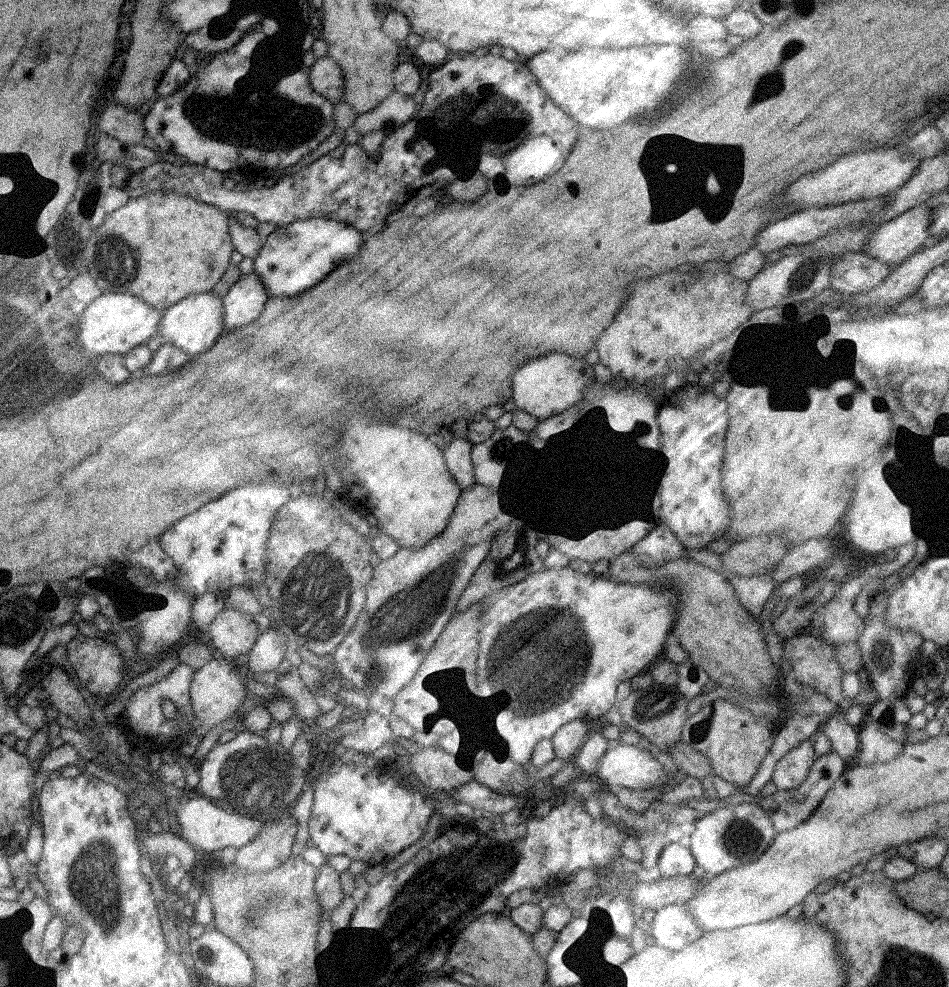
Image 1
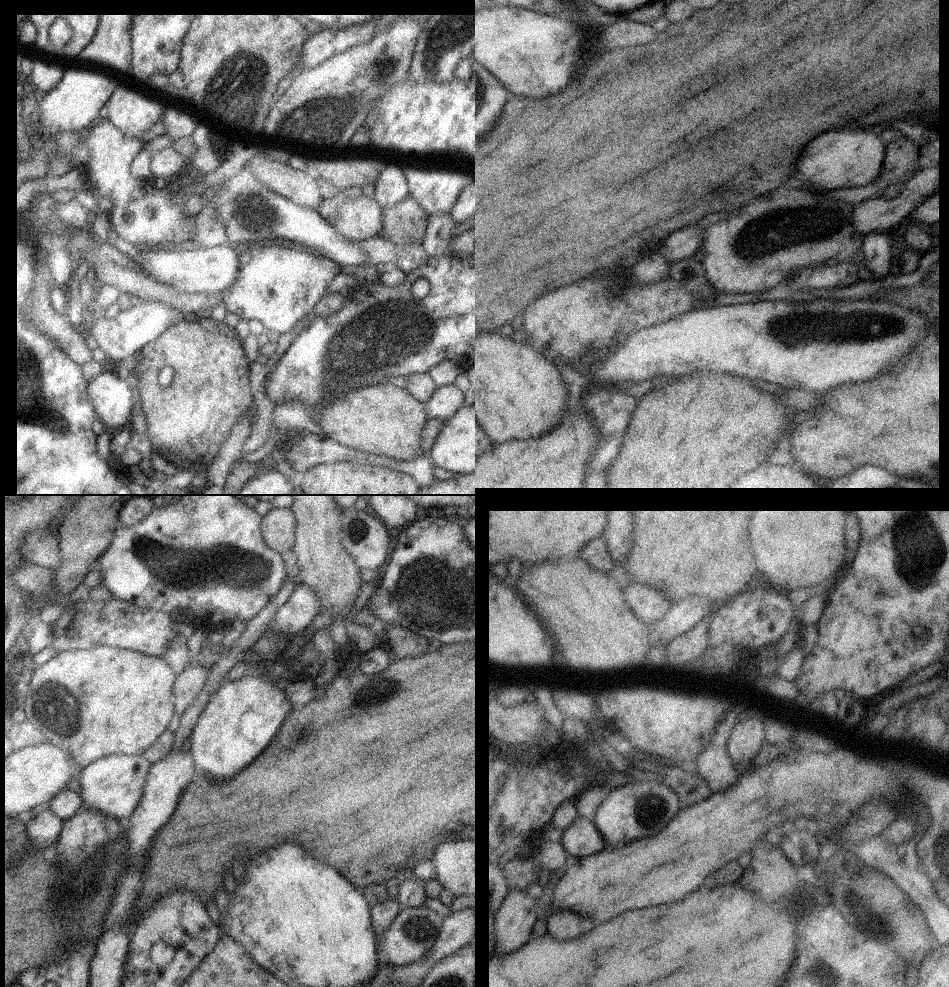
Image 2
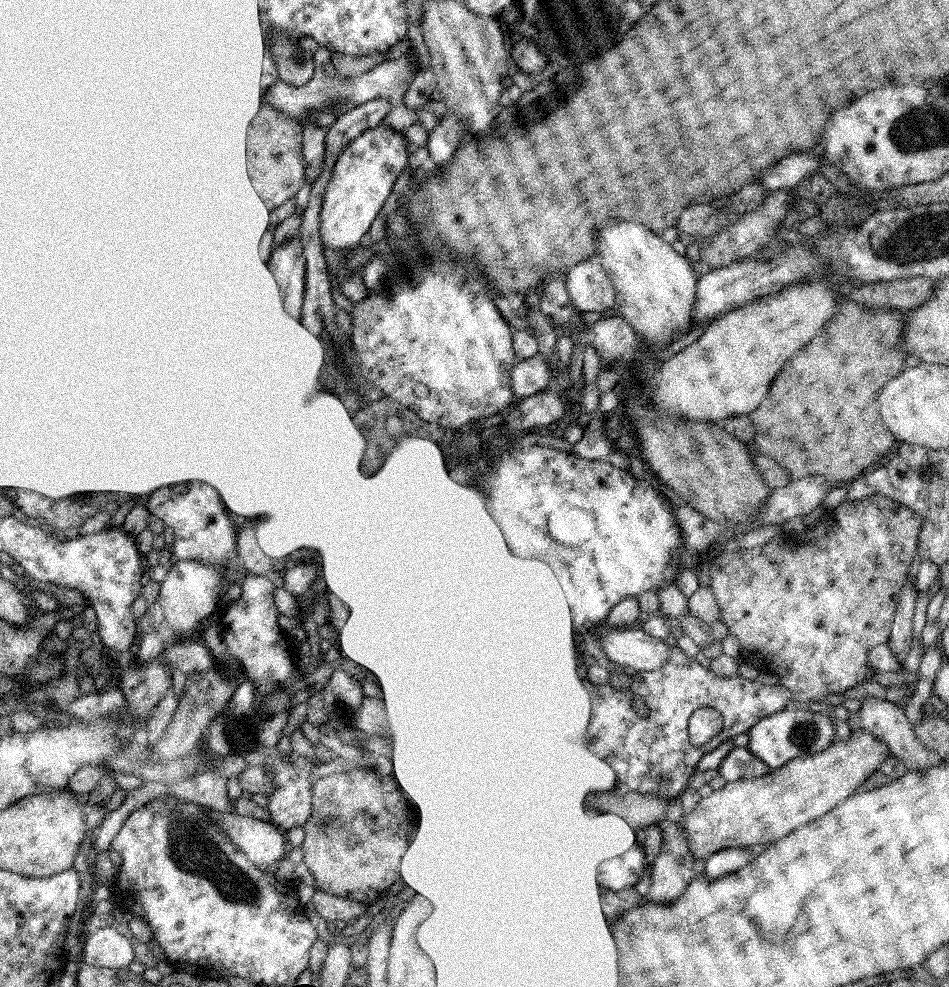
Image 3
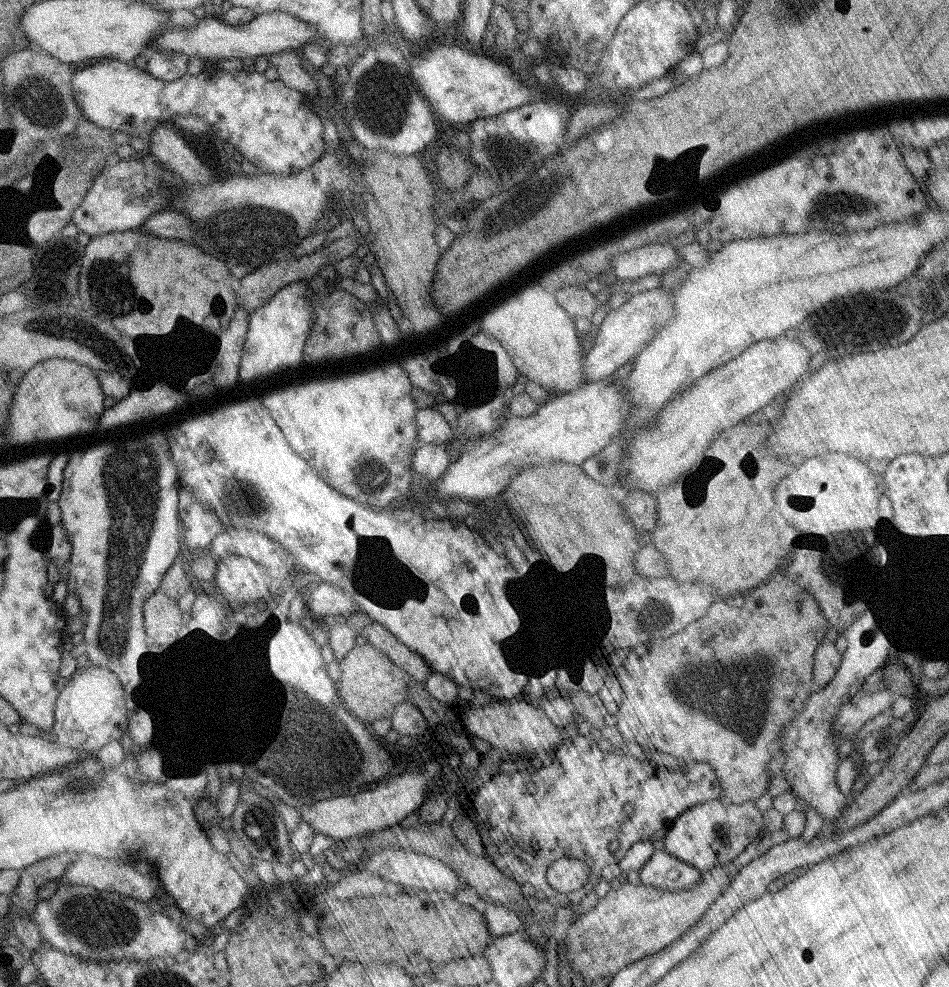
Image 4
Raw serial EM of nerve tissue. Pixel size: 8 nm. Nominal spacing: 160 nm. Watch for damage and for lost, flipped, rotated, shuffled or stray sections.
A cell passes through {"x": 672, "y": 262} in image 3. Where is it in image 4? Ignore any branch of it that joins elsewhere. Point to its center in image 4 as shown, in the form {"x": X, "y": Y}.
{"x": 541, "y": 337}

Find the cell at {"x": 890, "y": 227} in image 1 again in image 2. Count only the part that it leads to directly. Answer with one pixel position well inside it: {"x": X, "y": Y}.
{"x": 868, "y": 216}

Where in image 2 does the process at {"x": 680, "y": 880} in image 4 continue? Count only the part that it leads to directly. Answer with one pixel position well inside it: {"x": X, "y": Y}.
{"x": 582, "y": 838}

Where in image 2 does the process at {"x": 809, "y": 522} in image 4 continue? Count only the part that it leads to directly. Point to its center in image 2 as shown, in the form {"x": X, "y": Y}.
{"x": 800, "y": 537}

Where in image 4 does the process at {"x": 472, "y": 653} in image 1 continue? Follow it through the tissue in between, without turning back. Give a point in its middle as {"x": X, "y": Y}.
{"x": 371, "y": 687}

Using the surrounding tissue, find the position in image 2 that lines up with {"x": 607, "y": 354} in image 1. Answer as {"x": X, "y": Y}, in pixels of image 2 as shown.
{"x": 528, "y": 334}

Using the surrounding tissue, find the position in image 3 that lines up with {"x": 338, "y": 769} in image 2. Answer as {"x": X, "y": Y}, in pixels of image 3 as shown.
{"x": 474, "y": 202}

